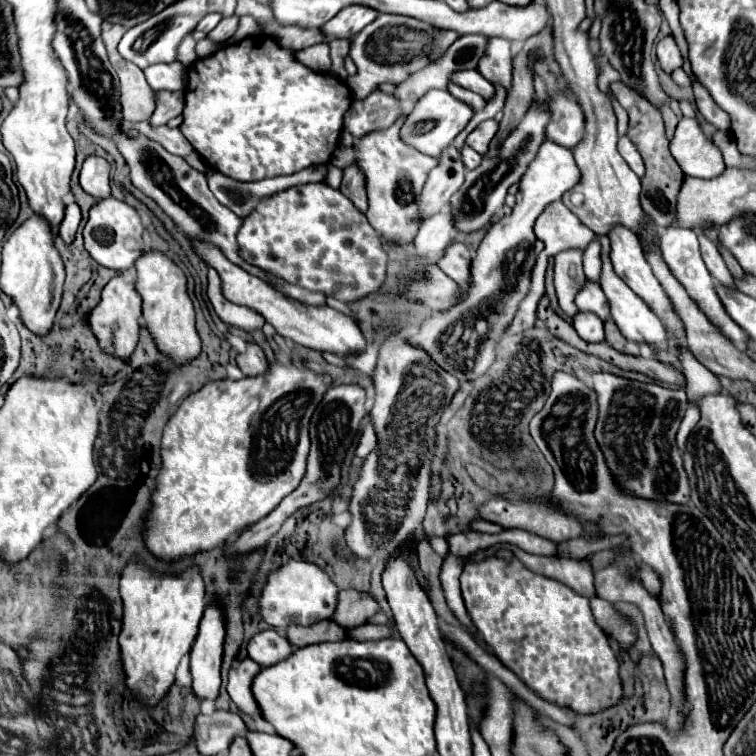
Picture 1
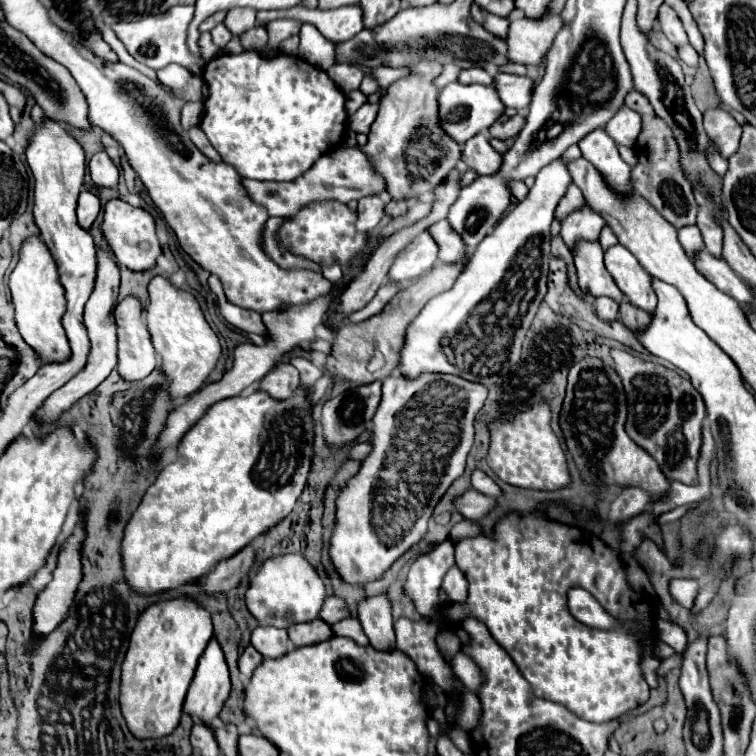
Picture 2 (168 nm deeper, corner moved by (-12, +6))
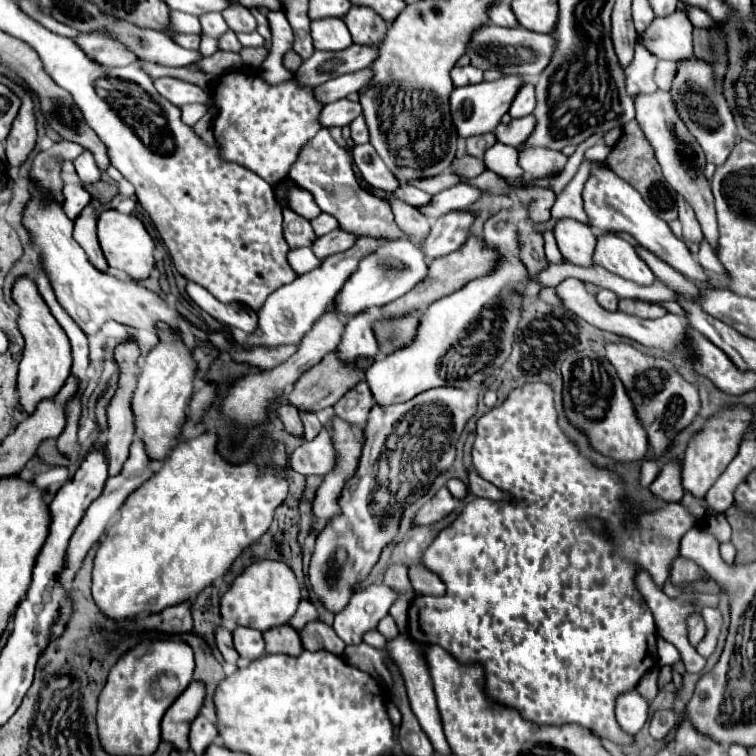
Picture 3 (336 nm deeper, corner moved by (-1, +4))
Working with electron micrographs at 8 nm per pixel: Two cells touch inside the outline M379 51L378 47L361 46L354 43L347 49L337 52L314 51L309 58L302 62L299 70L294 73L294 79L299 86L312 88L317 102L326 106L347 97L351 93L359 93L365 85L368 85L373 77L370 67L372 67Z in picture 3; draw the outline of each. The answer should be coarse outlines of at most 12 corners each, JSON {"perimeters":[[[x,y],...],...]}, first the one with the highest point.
{"perimeters":[[[354,43],[314,51],[294,73],[313,89],[342,74],[372,67],[378,47]],[[370,68],[342,74],[313,88],[322,106],[368,85]]]}

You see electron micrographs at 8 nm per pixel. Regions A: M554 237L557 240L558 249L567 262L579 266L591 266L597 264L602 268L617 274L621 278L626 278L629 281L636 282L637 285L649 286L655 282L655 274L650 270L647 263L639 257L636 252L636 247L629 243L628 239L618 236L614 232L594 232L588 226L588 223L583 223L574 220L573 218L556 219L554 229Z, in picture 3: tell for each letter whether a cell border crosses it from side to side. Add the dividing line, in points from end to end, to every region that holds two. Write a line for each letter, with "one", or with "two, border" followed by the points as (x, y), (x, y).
A: two, border (597, 232), (591, 257), (594, 263)

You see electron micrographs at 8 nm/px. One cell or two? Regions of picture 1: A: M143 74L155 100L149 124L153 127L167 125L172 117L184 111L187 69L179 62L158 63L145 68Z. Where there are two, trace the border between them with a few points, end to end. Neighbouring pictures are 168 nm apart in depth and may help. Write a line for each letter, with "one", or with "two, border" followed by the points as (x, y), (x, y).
A: two, border (183, 90), (161, 89), (153, 91)

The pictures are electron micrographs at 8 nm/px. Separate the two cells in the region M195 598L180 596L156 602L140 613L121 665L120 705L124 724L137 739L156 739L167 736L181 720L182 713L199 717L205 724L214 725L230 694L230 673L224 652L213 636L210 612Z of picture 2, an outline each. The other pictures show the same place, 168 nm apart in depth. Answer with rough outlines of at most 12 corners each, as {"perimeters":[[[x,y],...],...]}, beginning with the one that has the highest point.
{"perimeters":[[[195,598],[140,613],[121,665],[137,739],[181,720],[213,636]],[[211,636],[183,712],[214,725],[230,694],[230,673]]]}

